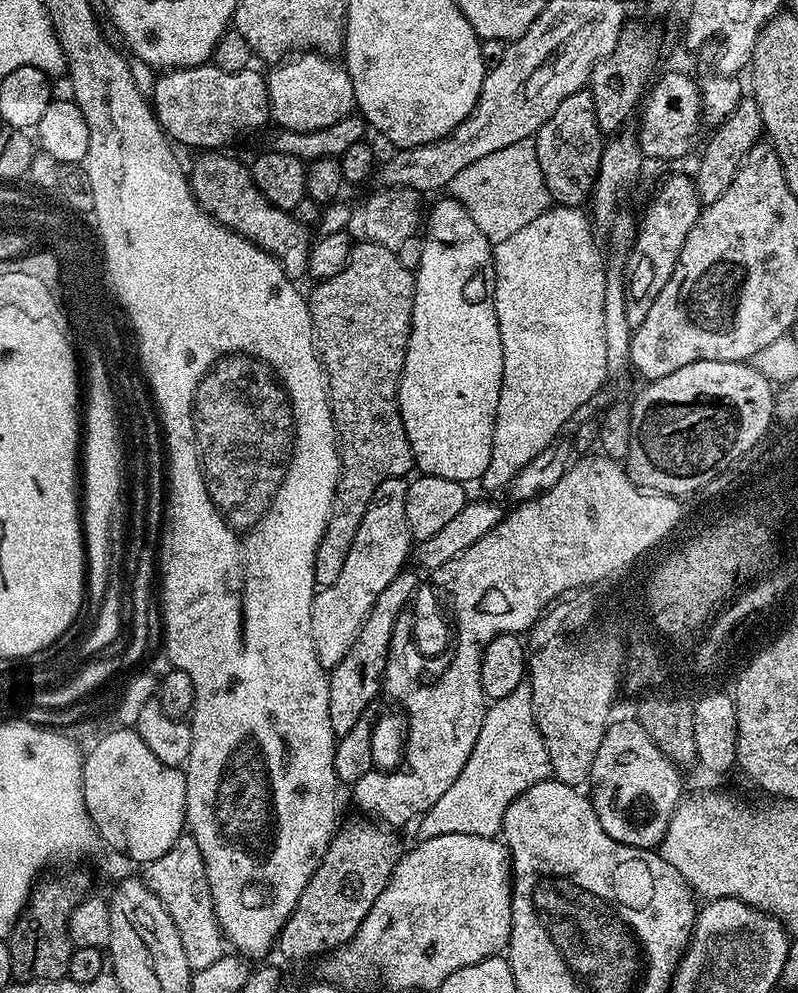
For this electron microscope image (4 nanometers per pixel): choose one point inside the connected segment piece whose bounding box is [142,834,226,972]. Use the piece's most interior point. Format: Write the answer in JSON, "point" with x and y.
{"point":[178,878]}

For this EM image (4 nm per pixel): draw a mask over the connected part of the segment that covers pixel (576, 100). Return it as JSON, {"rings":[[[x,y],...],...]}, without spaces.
{"rings":[[[581,90],[564,99],[558,110],[554,110],[554,114],[550,114],[550,118],[546,118],[543,126],[536,131],[534,143],[538,166],[542,166],[542,178],[553,201],[565,208],[587,205],[606,143],[605,133],[600,131],[594,114],[591,91]]]}

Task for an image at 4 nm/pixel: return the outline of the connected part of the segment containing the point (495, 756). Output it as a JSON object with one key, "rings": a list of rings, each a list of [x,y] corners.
{"rings":[[[524,682],[510,690],[506,698],[493,700],[485,707],[478,742],[474,742],[474,750],[470,750],[462,774],[458,774],[454,786],[419,817],[419,835],[423,839],[429,840],[438,834],[496,836],[501,831],[510,802],[530,786],[553,775],[544,740],[530,715],[531,708],[532,689]]]}

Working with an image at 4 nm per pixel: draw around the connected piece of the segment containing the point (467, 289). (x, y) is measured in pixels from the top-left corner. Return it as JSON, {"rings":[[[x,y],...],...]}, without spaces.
{"rings":[[[451,198],[438,201],[433,206],[432,213],[429,216],[427,213],[426,223],[422,228],[422,239],[424,241],[424,245],[422,246],[422,262],[414,274],[416,293],[414,294],[414,302],[412,303],[412,329],[410,330],[410,338],[406,346],[406,358],[402,366],[400,386],[398,389],[400,417],[404,423],[406,438],[410,442],[410,450],[412,451],[415,467],[417,469],[420,468],[419,471],[423,475],[450,478],[451,480],[459,480],[461,482],[469,482],[468,480],[479,481],[483,477],[486,466],[490,466],[492,435],[494,434],[494,426],[496,425],[498,394],[502,390],[502,370],[504,369],[504,363],[502,362],[502,334],[498,330],[496,303],[494,302],[496,275],[494,274],[494,266],[492,265],[493,245],[486,238],[486,234],[482,234],[482,230],[478,230],[478,225],[475,224],[474,218],[470,218],[466,206],[462,206],[457,200]]]}

